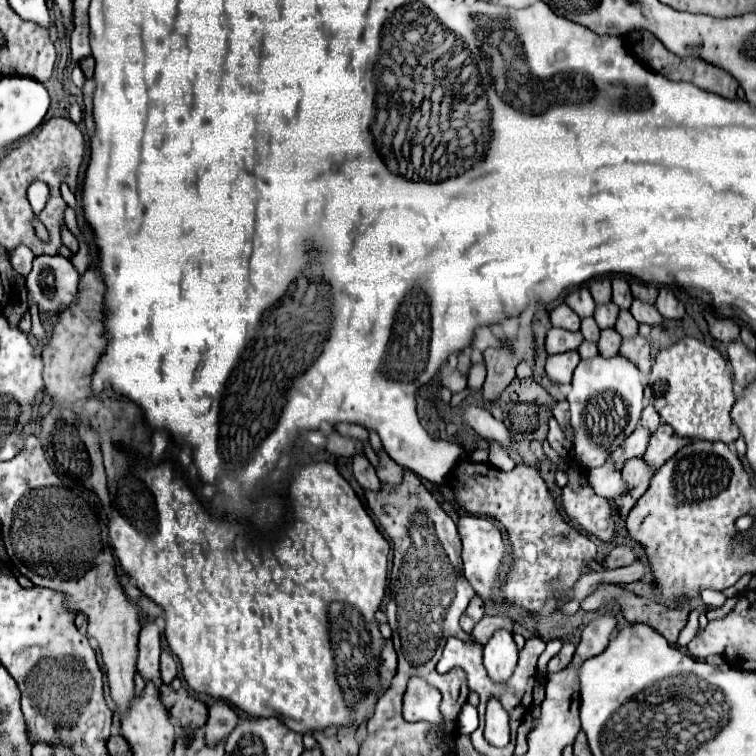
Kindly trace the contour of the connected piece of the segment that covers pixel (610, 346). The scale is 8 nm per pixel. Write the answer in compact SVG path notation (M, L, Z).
M602 330L600 334L600 340L598 340L598 350L604 358L612 358L618 354L620 350L620 344L622 344L622 336L618 336L616 330Z

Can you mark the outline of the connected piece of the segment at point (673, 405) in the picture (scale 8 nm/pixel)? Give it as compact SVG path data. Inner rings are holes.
M682 338L670 348L658 352L644 396L678 436L712 442L720 440L726 444L736 442L740 436L738 426L730 418L730 408L736 398L732 392L732 378L726 370L726 360L716 348L706 346L696 338Z

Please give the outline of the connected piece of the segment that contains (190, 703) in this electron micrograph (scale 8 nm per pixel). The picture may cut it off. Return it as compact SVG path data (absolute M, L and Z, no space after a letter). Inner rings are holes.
M186 690L176 694L176 702L170 710L170 716L178 720L182 728L200 728L208 720L208 710L200 700L194 700Z

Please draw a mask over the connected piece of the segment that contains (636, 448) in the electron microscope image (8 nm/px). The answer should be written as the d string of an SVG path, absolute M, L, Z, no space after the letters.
M638 426L624 442L618 450L614 450L614 454L610 456L614 460L614 466L618 470L622 470L624 462L630 460L630 458L636 458L636 456L642 456L646 452L646 446L648 446L648 438L650 438L650 432L642 426Z

